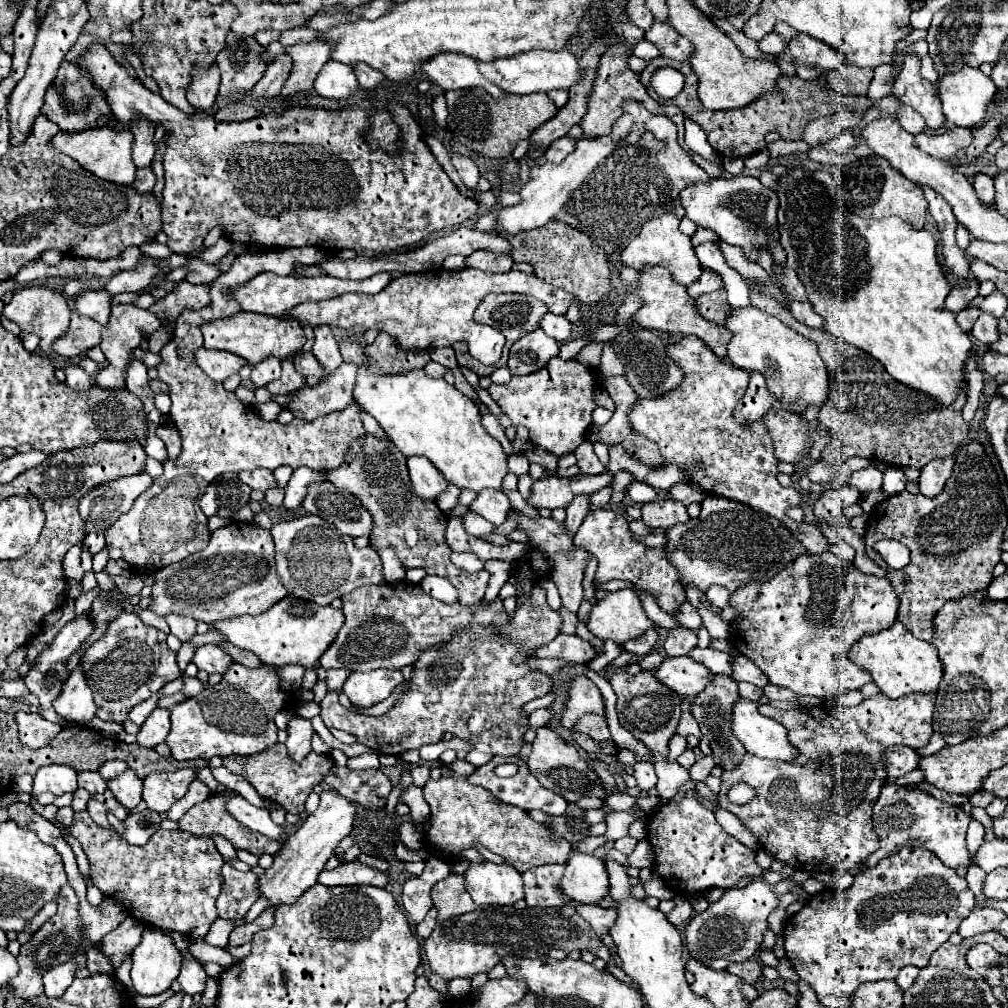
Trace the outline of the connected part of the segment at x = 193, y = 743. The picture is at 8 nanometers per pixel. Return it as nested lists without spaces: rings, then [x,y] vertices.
[[[235,663],[217,685],[205,687],[199,695],[171,709],[171,733],[165,743],[171,749],[171,757],[177,761],[261,753],[265,747],[277,743],[273,715],[285,707],[285,701],[287,695],[281,691],[279,679],[271,667],[249,669]]]

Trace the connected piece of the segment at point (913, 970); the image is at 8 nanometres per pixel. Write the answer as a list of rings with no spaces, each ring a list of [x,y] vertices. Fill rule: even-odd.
[[[907,965],[907,967],[903,967],[901,971],[899,971],[899,975],[897,975],[897,987],[901,987],[901,991],[907,991],[911,985],[913,985],[913,981],[915,981],[915,977],[919,975],[919,969],[917,967],[913,967],[913,965]]]

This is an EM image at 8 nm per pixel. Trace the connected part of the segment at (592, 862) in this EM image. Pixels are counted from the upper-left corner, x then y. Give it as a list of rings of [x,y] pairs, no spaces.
[[[571,853],[565,863],[565,875],[561,879],[563,895],[577,903],[599,905],[603,897],[609,895],[609,875],[605,863],[595,855]]]

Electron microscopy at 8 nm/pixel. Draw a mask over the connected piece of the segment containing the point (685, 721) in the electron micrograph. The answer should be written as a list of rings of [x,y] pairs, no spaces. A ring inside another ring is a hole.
[[[689,697],[681,698],[682,714],[677,727],[677,733],[682,736],[694,735],[699,741],[702,740],[703,735],[700,731],[698,723],[690,712],[690,703],[693,699]]]

